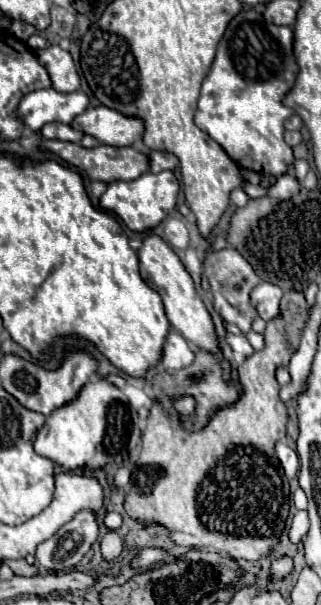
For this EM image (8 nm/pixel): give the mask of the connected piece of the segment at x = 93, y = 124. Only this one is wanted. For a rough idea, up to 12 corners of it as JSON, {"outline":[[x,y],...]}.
{"outline":[[88,107],[72,127],[104,145],[142,139],[144,119],[116,109]]}

